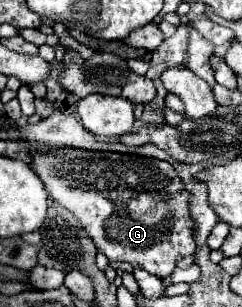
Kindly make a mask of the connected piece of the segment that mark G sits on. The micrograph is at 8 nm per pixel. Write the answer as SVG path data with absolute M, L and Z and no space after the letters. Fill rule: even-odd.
M29 144L29 148L33 152L35 174L45 184L49 196L79 218L95 246L103 250L109 262L139 264L149 274L165 278L175 270L175 260L179 256L191 256L195 252L191 218L187 218L187 194L183 194L183 184L169 162L113 152L85 152L75 148L59 148L51 154L39 154L33 144Z

